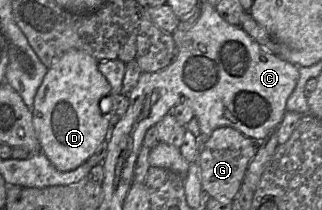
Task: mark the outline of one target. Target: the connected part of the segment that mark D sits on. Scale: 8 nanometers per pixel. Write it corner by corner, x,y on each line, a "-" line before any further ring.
68,50
48,68
36,92
33,103
33,125
42,153
59,171
71,171
81,166
106,139
112,114
102,113
99,102
103,97
110,94
111,86
100,73
98,64
99,61
85,51

